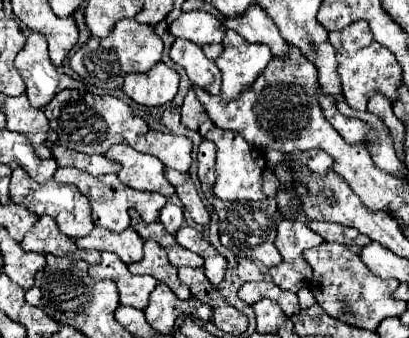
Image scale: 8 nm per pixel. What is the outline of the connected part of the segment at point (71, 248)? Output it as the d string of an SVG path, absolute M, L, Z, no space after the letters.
M40 217L36 225L24 235L22 239L22 249L24 251L36 251L36 253L52 253L56 257L70 257L70 259L82 259L86 263L98 263L100 251L86 251L78 249L76 243L62 235L58 231L58 225L52 217Z

